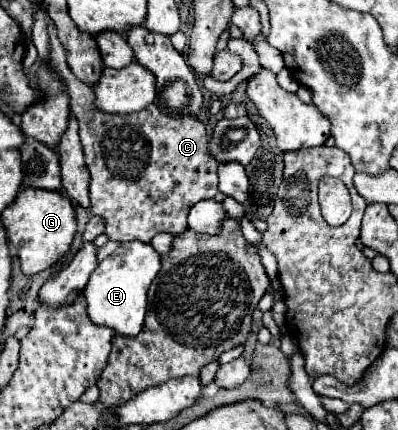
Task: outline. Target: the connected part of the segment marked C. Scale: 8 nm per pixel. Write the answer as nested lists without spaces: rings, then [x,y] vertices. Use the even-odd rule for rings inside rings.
[[[53,23],[49,25],[51,35],[51,55],[49,63],[55,67],[55,71],[67,81],[69,91],[69,107],[73,115],[79,121],[79,137],[85,153],[85,163],[91,173],[91,213],[99,215],[107,221],[105,235],[113,241],[145,241],[149,243],[157,233],[167,231],[173,235],[179,235],[187,229],[187,213],[189,209],[201,201],[201,199],[213,199],[217,195],[217,161],[209,153],[209,137],[205,131],[205,125],[197,121],[195,117],[181,117],[173,119],[169,115],[163,115],[155,105],[129,113],[129,115],[109,115],[103,111],[97,111],[95,105],[95,93],[91,87],[87,87],[83,81],[75,79],[71,69],[65,61],[65,51],[57,39],[57,31]]]

